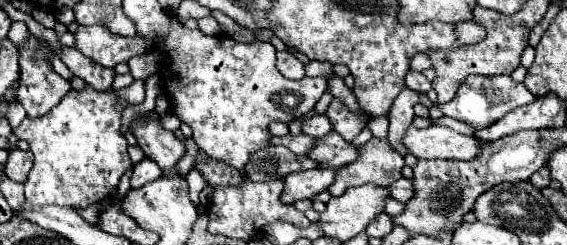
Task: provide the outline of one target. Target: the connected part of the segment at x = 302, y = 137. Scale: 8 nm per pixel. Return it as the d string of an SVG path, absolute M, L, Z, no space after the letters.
M299 133L299 135L285 135L285 137L271 137L269 139L271 145L285 145L289 147L293 153L297 155L305 155L311 147L315 147L317 139L315 137L309 137L305 133Z

